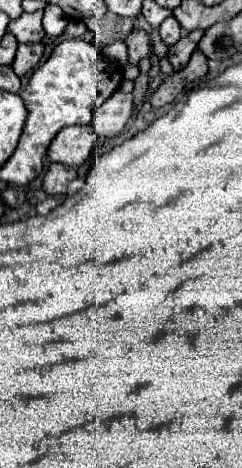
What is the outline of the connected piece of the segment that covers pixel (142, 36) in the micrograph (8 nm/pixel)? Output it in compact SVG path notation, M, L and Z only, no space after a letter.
M132 31L126 37L126 45L128 45L128 63L130 65L138 65L138 61L142 57L150 55L150 37L146 31Z

